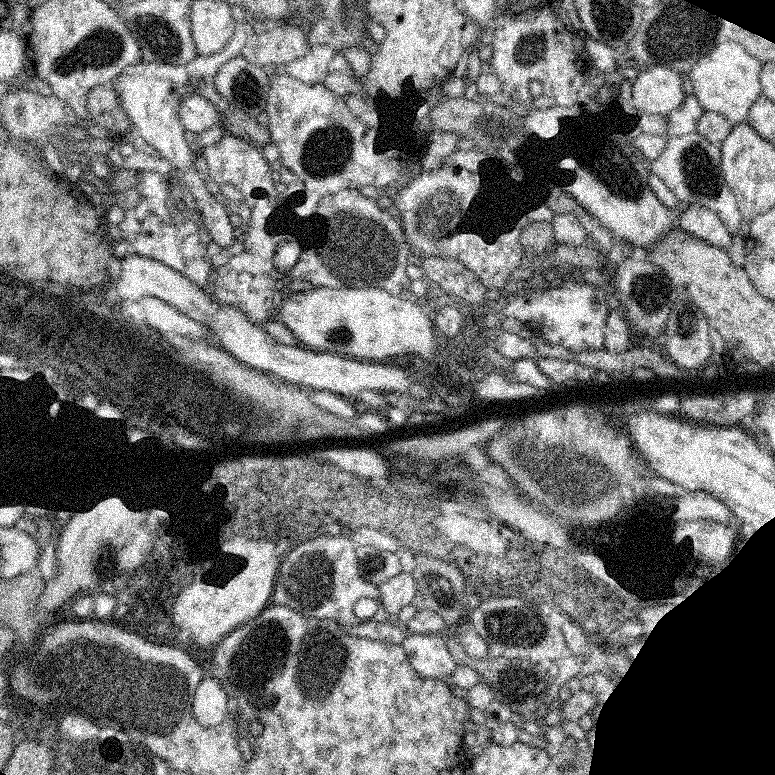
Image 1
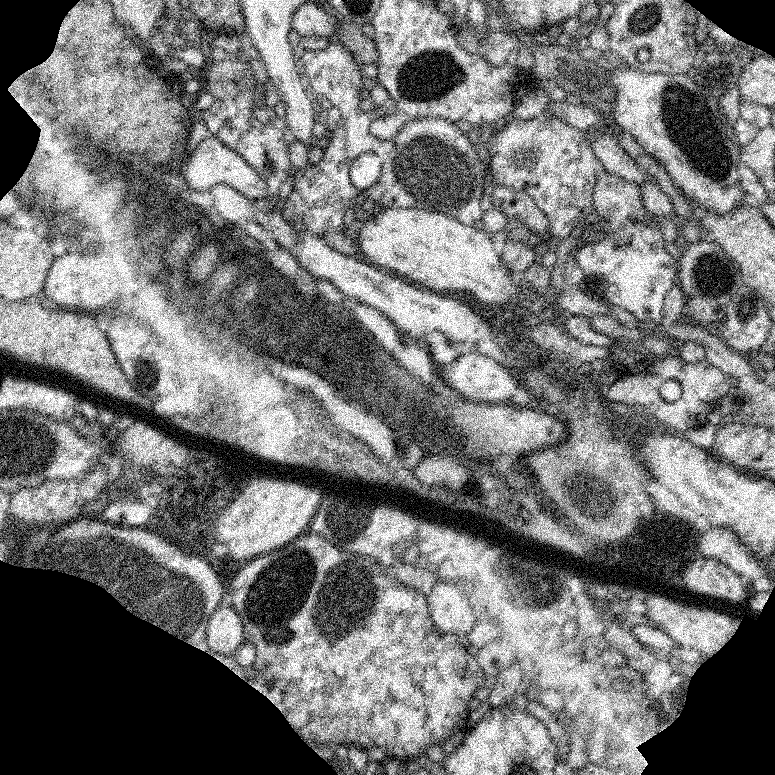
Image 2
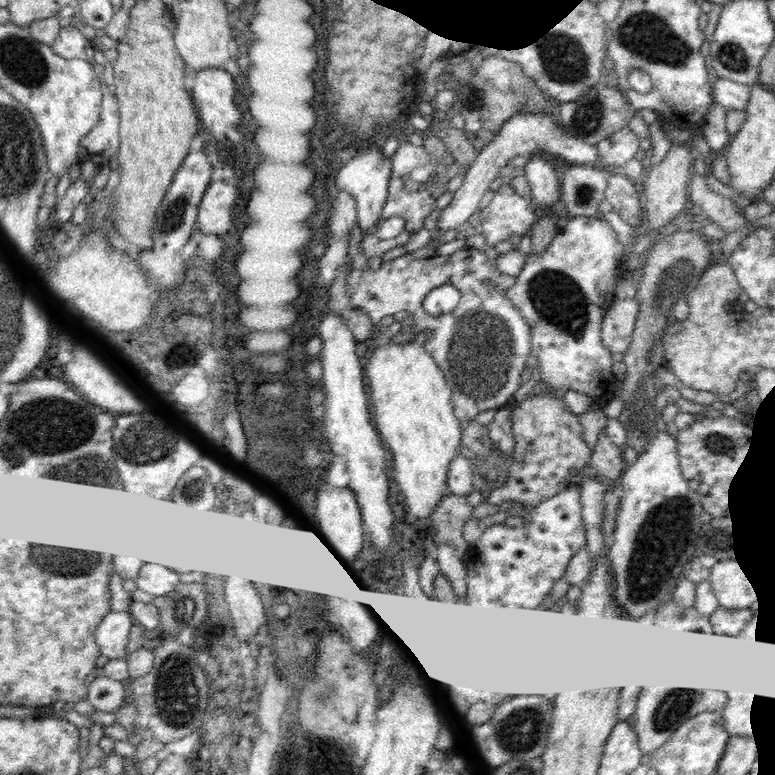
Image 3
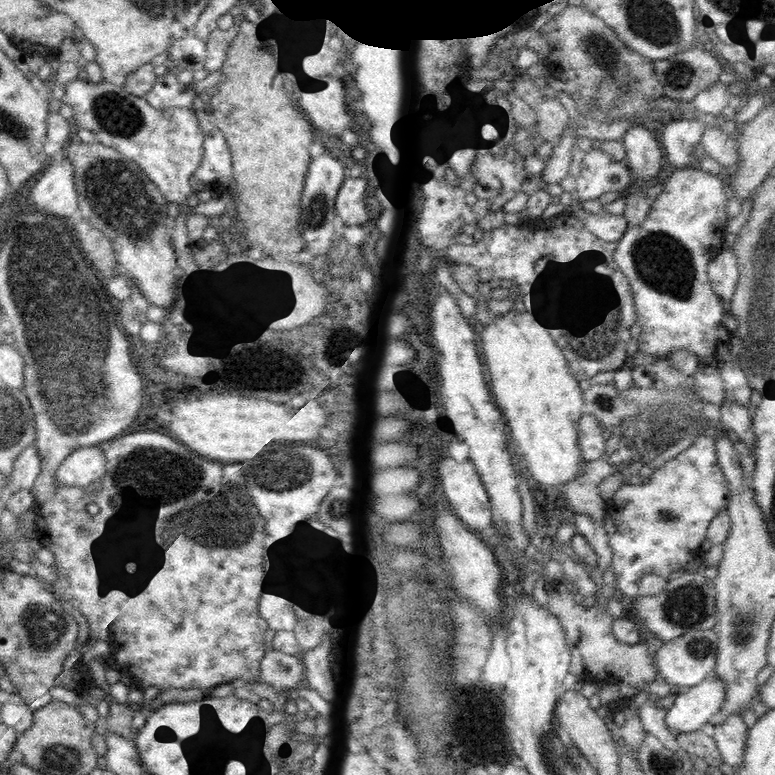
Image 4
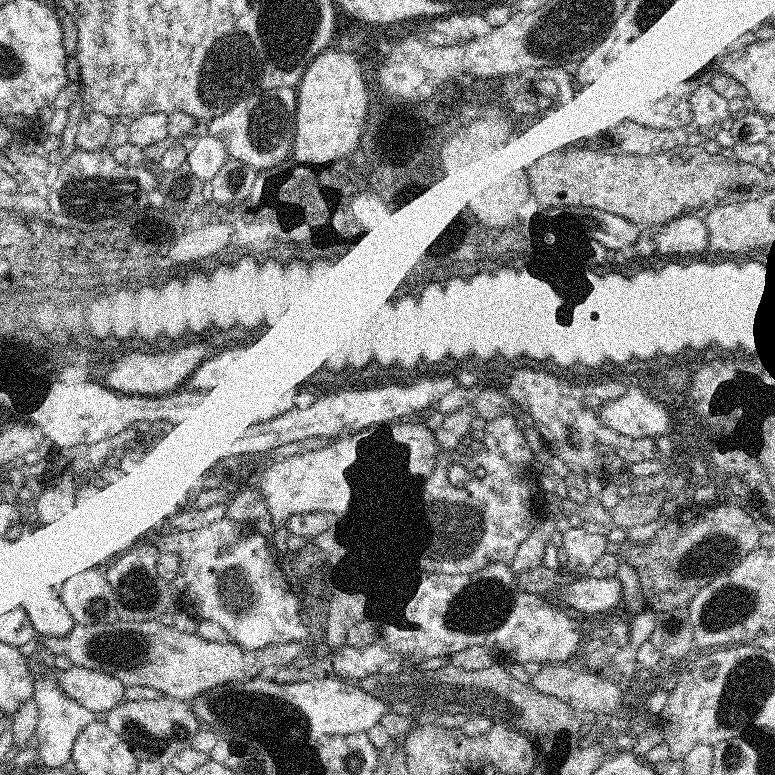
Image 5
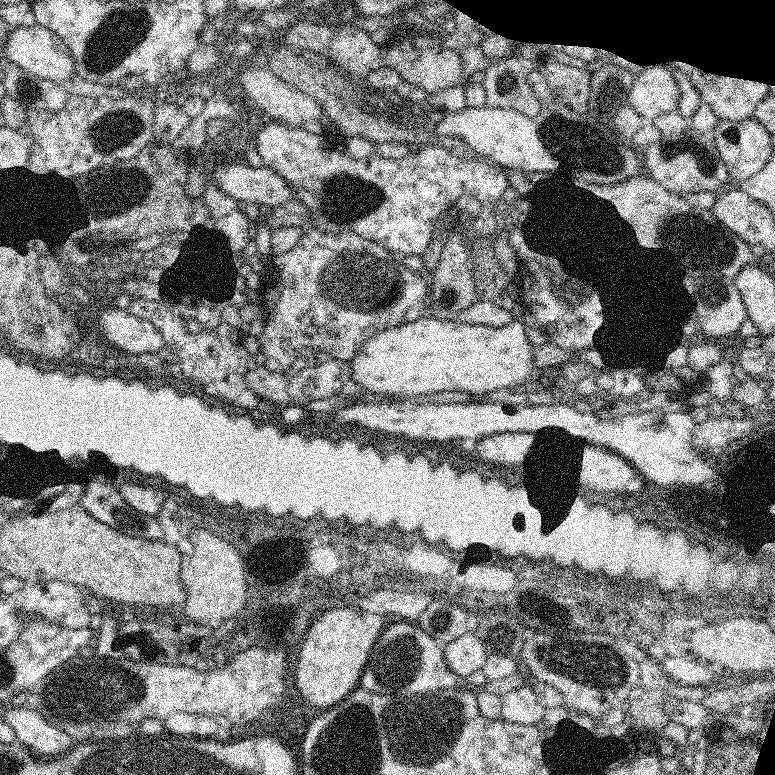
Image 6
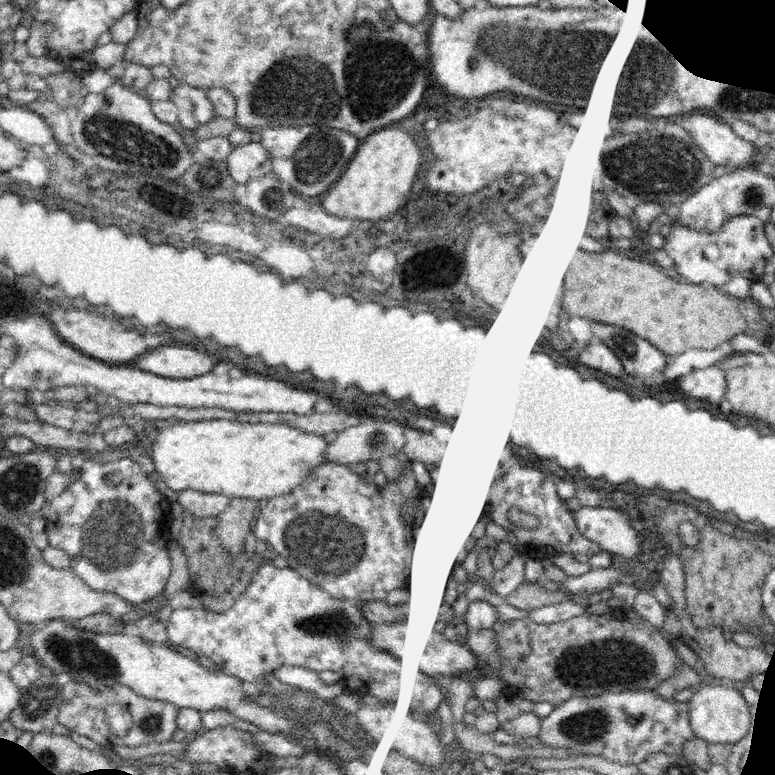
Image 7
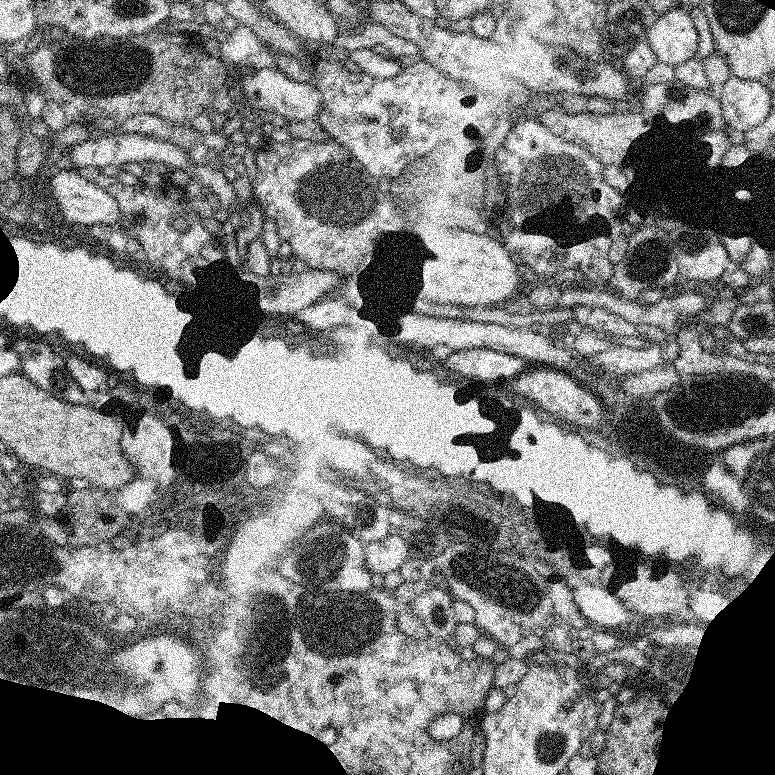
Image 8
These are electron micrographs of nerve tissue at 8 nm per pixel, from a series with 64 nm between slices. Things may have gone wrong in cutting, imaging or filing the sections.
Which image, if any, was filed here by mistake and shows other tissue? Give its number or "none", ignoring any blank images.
none

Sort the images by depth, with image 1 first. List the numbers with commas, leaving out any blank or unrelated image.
1, 2, 3, 4, 5, 6, 7, 8

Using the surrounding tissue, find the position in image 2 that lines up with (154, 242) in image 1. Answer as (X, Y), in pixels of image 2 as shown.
(237, 135)

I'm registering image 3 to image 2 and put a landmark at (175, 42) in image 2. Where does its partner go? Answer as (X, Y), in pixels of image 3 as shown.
(445, 78)

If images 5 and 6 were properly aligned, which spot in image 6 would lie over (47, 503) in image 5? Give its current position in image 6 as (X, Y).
(712, 362)

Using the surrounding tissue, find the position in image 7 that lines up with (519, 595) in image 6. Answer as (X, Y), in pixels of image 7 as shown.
(184, 214)

